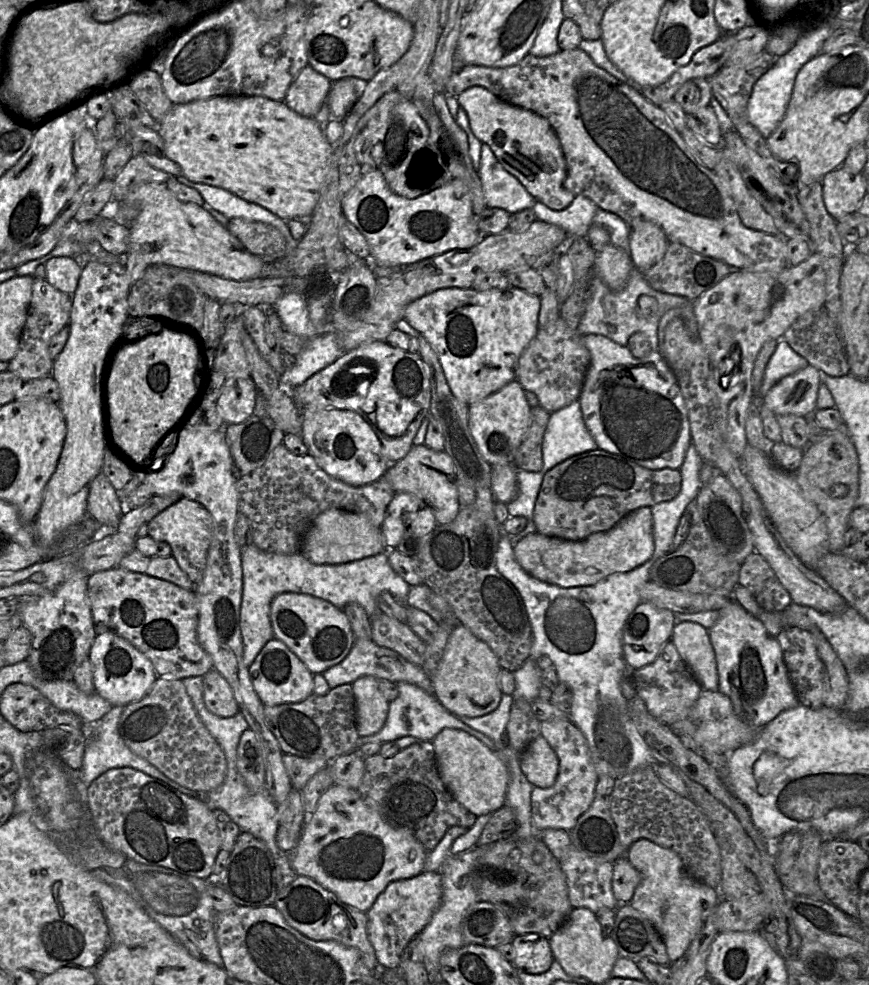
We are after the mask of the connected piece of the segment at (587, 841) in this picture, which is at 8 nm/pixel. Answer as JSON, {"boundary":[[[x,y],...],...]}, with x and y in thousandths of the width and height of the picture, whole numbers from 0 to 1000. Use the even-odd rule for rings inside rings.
{"boundary":[[[688,787],[680,818],[655,844],[661,860],[678,869],[704,876],[718,869],[718,861],[702,824],[707,796],[708,791],[703,788]]]}

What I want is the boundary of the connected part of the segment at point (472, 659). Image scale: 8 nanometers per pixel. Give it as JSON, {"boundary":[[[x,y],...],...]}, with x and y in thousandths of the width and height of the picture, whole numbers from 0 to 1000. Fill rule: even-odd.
{"boundary":[[[528,634],[522,637],[503,679],[496,684],[499,707],[526,728],[554,728],[570,722],[578,710],[575,674],[560,654]]]}

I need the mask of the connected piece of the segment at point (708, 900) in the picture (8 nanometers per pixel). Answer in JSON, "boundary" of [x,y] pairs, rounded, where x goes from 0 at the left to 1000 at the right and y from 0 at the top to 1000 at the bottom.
{"boundary":[[[745,852],[732,854],[719,869],[738,888],[738,894],[725,915],[726,920],[741,929],[759,947],[770,974],[776,978],[788,969],[815,929],[826,920],[826,903],[795,889],[779,866]]]}

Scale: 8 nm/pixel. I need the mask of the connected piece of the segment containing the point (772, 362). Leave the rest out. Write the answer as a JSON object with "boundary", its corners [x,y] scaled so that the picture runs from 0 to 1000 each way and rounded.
{"boundary":[[[899,344],[881,372],[877,390],[869,398],[869,408],[875,409],[875,400],[881,400],[901,383],[914,380],[930,371],[926,363],[918,360],[904,346]]]}

